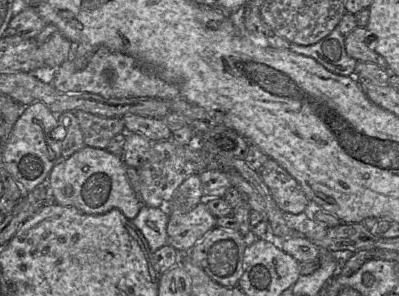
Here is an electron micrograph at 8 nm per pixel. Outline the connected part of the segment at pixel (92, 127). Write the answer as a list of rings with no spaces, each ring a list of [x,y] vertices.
[[[80,110],[73,112],[83,133],[86,146],[106,149],[113,137],[125,132],[121,118],[104,118]]]

